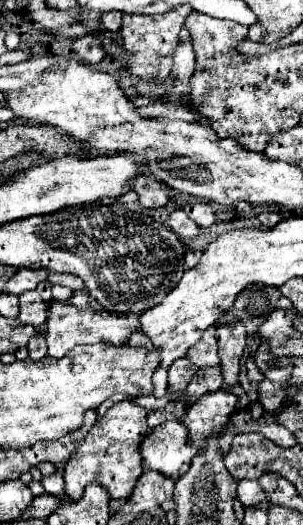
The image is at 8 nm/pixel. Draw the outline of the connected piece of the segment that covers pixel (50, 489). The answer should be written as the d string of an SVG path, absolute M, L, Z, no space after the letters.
M55 470L53 474L45 476L45 478L41 480L41 484L45 486L45 492L47 492L47 494L59 496L59 500L63 500L63 502L69 500L69 498L65 496L65 492L63 492L63 472L61 472L61 470Z

